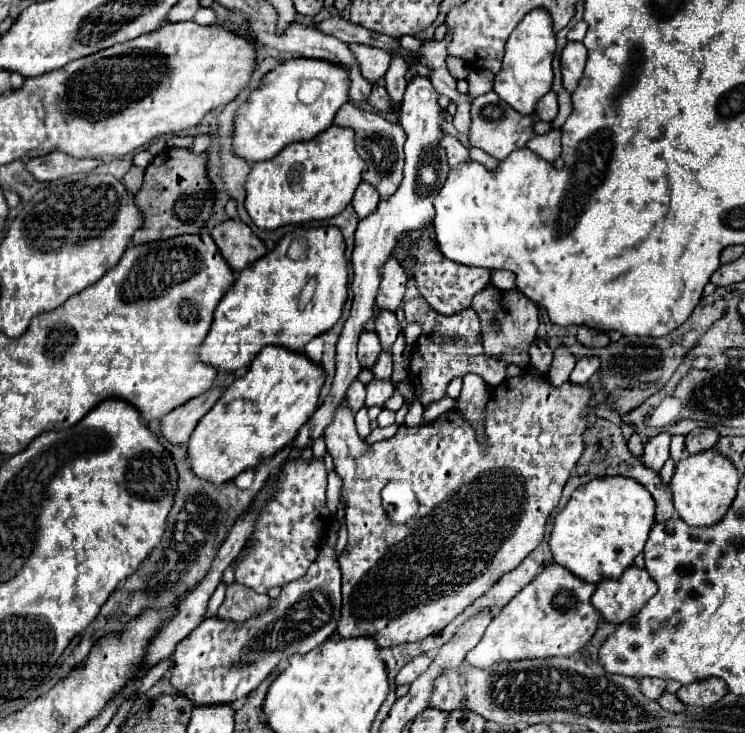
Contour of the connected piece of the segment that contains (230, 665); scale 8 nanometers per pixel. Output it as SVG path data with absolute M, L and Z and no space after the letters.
M329 530L307 574L285 584L267 612L247 622L229 622L219 616L203 620L175 648L171 686L195 706L231 704L249 696L273 668L293 654L305 654L323 644L335 632L337 618L341 618L341 572L333 552L335 542L337 534Z

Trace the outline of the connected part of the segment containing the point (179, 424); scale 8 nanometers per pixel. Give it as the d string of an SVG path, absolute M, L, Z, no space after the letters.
M211 388L209 392L185 402L185 406L179 406L171 414L161 418L161 436L167 438L171 444L185 446L191 432L199 424L199 420L207 414L207 410L219 400L223 394L223 388Z

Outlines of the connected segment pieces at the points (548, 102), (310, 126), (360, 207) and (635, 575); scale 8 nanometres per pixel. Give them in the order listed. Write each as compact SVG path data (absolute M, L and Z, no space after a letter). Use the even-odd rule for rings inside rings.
M547 92L535 106L535 114L539 120L551 122L557 116L557 94L555 92Z
M293 58L281 62L277 68L267 72L261 84L249 94L247 102L239 106L233 118L233 154L247 162L263 162L273 158L281 148L293 142L313 140L317 134L333 124L337 110L349 100L349 76L339 66L315 58ZM317 78L325 84L321 96L313 104L301 104L297 90L301 82Z
M361 180L361 184L355 190L355 196L351 200L351 206L357 210L359 218L369 216L377 208L377 202L379 202L379 194L377 194L375 186L371 186L369 182Z
M629 566L619 578L601 580L591 596L591 602L607 622L621 624L639 614L655 592L657 584L647 570Z

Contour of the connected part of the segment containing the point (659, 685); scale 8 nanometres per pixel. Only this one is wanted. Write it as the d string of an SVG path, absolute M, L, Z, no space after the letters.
M643 678L639 684L641 684L641 692L649 700L659 700L661 694L665 692L665 680L659 680L659 678Z

